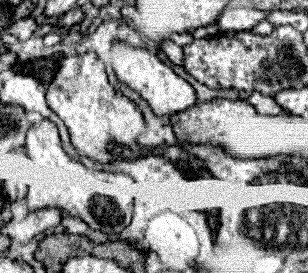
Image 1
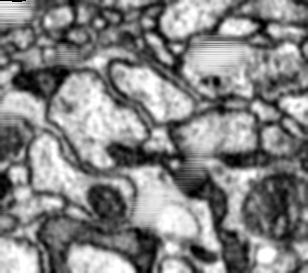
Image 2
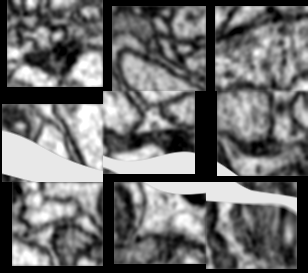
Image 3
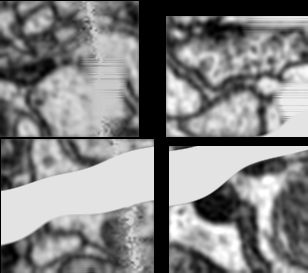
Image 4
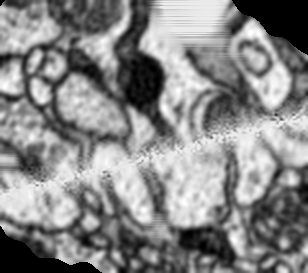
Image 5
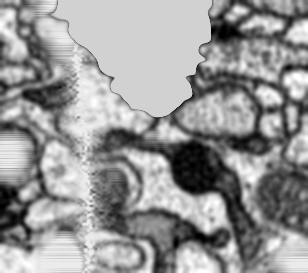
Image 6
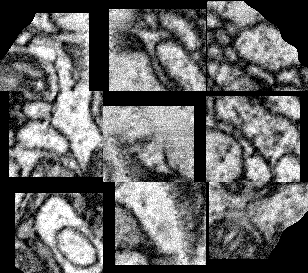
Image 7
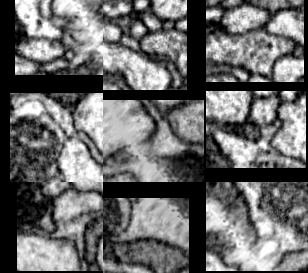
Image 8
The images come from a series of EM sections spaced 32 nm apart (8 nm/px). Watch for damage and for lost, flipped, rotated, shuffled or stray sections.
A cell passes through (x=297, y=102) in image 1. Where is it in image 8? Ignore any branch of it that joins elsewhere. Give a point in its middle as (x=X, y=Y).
(x=289, y=70)

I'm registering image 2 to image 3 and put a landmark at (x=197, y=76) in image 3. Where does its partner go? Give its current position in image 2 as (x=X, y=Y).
(x=187, y=79)

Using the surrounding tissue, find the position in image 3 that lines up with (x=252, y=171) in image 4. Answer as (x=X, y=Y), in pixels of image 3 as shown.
(x=246, y=149)

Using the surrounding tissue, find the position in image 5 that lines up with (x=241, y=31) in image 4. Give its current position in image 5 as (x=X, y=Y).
(x=26, y=162)

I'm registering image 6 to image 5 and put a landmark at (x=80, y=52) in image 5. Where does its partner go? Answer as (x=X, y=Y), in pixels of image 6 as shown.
(x=260, y=153)

